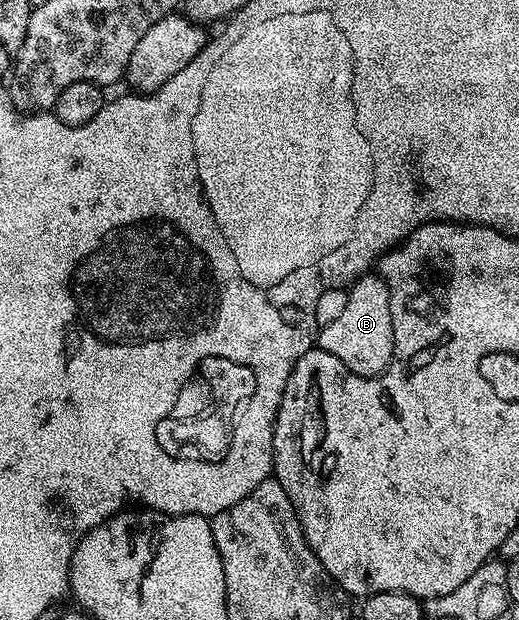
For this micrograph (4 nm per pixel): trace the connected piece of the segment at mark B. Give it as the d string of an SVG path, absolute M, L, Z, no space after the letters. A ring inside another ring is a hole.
M369 271L349 286L350 291L340 313L319 330L316 343L319 350L332 353L341 364L357 376L374 378L385 372L394 356L391 299L382 276Z

